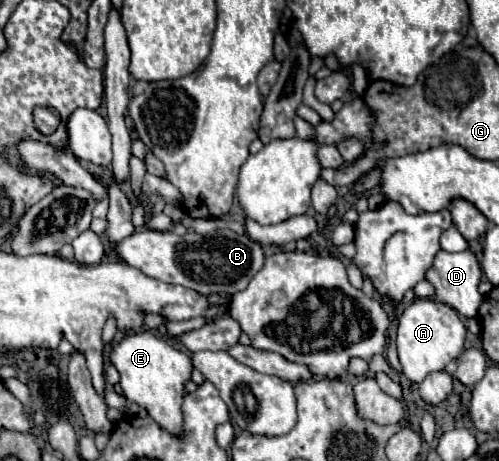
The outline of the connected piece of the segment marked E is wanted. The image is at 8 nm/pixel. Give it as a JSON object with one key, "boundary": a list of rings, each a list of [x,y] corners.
{"boundary":[[[138,331],[132,335],[124,335],[110,349],[110,363],[120,373],[122,393],[128,401],[144,407],[154,421],[158,421],[164,429],[178,433],[182,429],[182,401],[184,401],[184,383],[190,381],[192,361],[190,357],[168,343],[168,339],[156,335],[154,331]]]}

